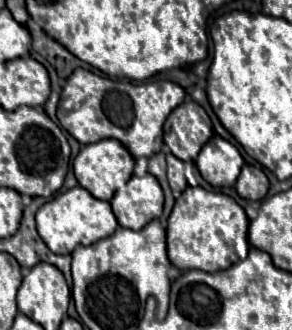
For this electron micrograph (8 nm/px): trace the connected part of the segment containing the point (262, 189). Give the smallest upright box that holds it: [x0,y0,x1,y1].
[236,166,268,200]

